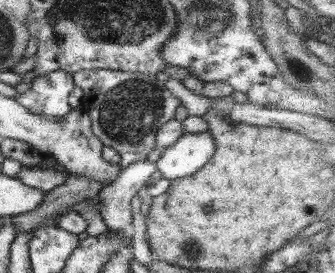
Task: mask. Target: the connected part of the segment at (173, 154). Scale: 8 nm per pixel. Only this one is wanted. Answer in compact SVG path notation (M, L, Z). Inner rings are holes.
M210 132L183 133L182 137L166 147L156 161L156 169L169 180L188 177L202 169L216 151L216 142Z

